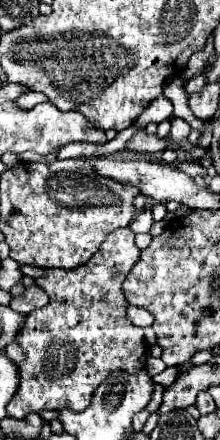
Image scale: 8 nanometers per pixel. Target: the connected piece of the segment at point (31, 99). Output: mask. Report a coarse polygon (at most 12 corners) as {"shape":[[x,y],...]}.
{"shape":[[27,92],[17,102],[29,108],[47,102],[41,92]]}

